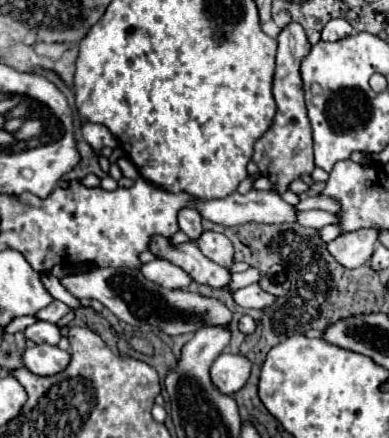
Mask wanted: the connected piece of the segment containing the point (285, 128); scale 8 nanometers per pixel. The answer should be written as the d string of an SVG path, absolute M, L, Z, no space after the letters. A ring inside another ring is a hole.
M289 23L277 37L279 49L277 49L277 65L273 75L273 99L277 103L277 113L273 117L271 127L263 133L263 137L255 143L253 161L257 163L261 175L271 179L275 183L275 191L283 193L287 191L287 185L293 179L299 179L299 175L311 175L313 171L313 141L311 141L311 129L301 89L301 61L309 53L311 45L307 41L305 29L299 23Z

